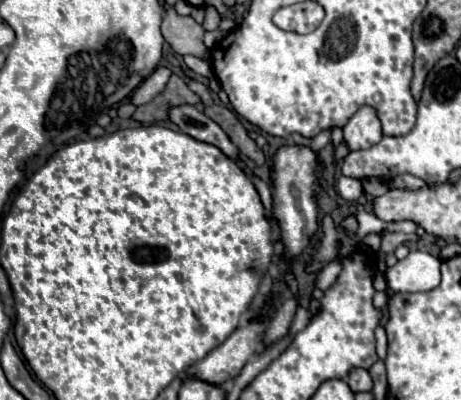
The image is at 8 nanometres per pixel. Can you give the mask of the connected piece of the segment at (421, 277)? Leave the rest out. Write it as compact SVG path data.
M411 251L405 259L387 269L391 291L431 291L439 287L441 261L427 251Z

